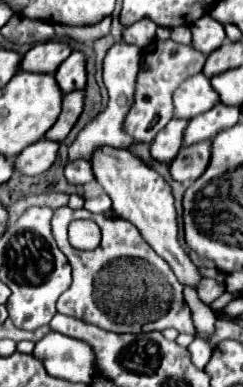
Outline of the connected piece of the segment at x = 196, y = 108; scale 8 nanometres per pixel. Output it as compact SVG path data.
M204 72L184 80L174 92L174 118L194 118L218 104L218 92Z

